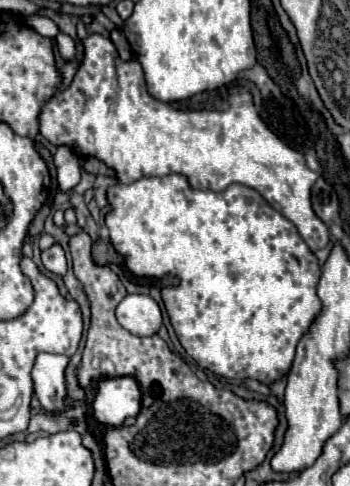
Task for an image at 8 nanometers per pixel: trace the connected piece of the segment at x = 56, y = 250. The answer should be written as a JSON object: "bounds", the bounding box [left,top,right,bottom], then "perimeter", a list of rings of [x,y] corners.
{"bounds":[41,244,67,275],"perimeter":[[[54,244],[49,249],[41,253],[41,263],[47,271],[55,273],[55,275],[65,275],[67,271],[67,261],[65,261],[65,252],[59,244]]]}

